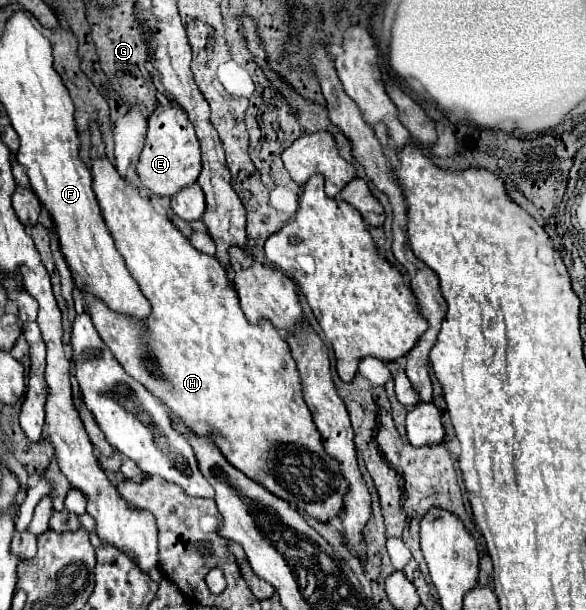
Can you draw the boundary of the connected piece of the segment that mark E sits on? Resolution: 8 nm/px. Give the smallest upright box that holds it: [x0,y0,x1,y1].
[137,102,201,196]

